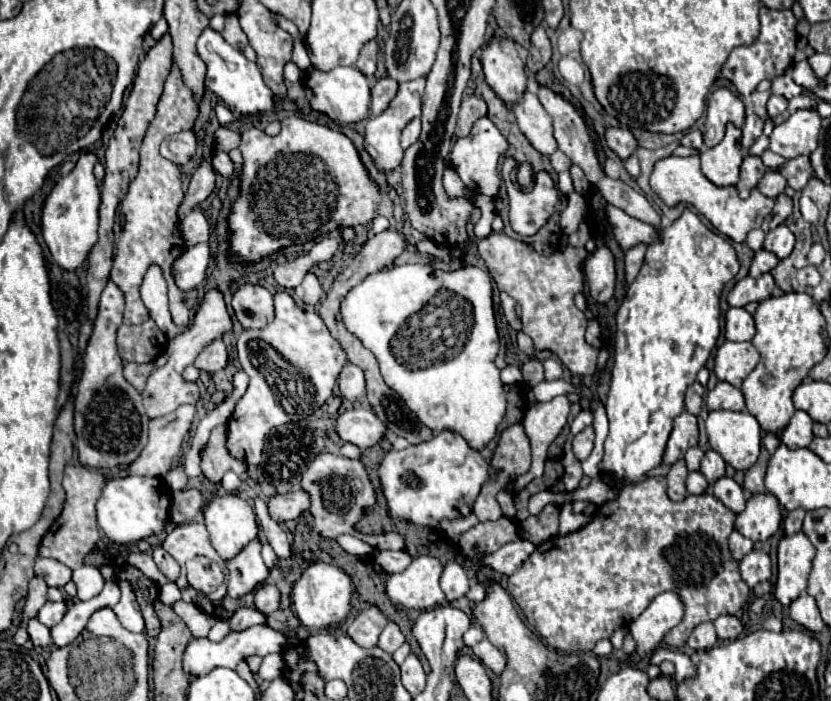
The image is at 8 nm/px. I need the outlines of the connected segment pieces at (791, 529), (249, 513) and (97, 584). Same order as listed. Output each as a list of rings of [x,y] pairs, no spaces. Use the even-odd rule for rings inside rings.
[[[791,510],[783,522],[783,530],[785,530],[785,536],[791,536],[791,534],[797,534],[801,530],[801,524],[803,524],[803,518],[805,518],[805,510]]]
[[[237,494],[215,496],[203,508],[203,516],[211,544],[223,560],[235,556],[239,548],[245,548],[259,534],[253,506]]]
[[[81,566],[73,570],[73,582],[77,586],[77,598],[79,600],[89,600],[97,596],[105,584],[99,568],[95,566]]]

